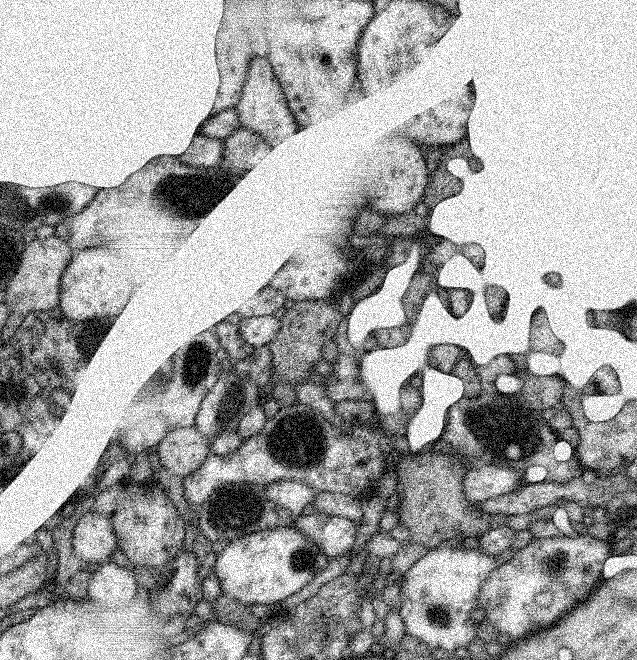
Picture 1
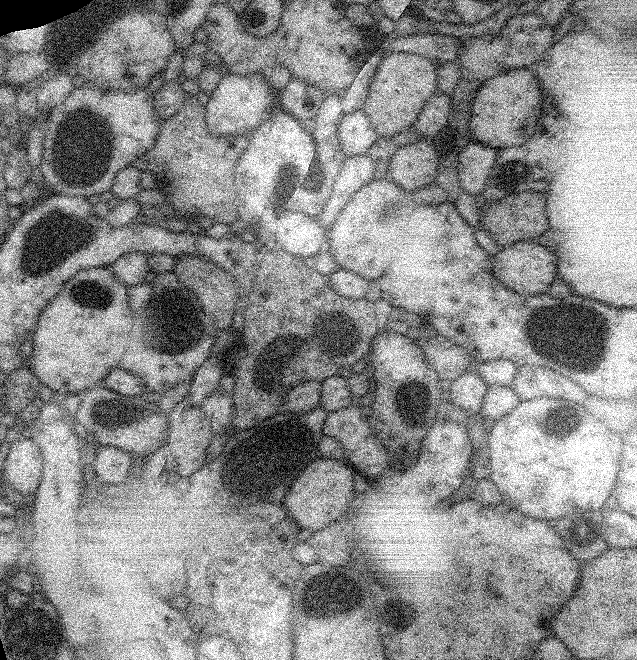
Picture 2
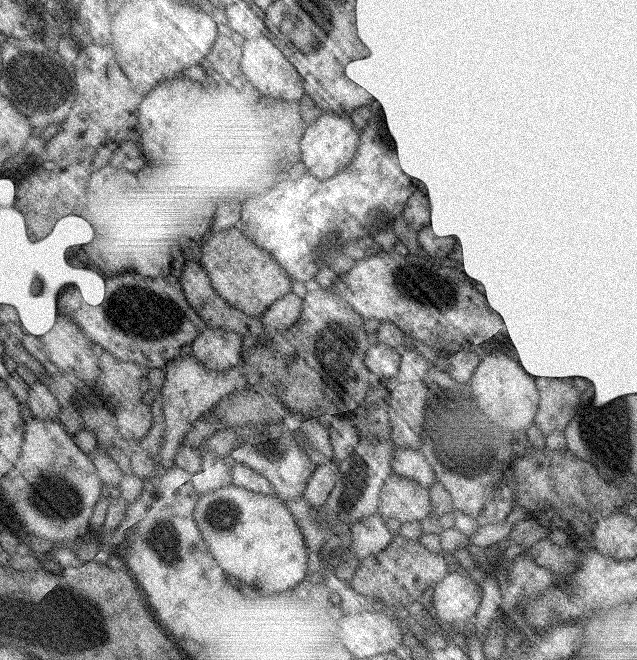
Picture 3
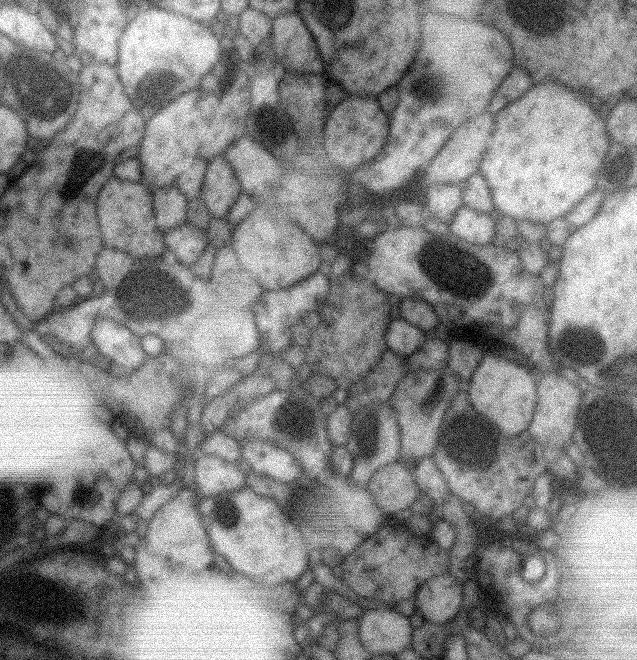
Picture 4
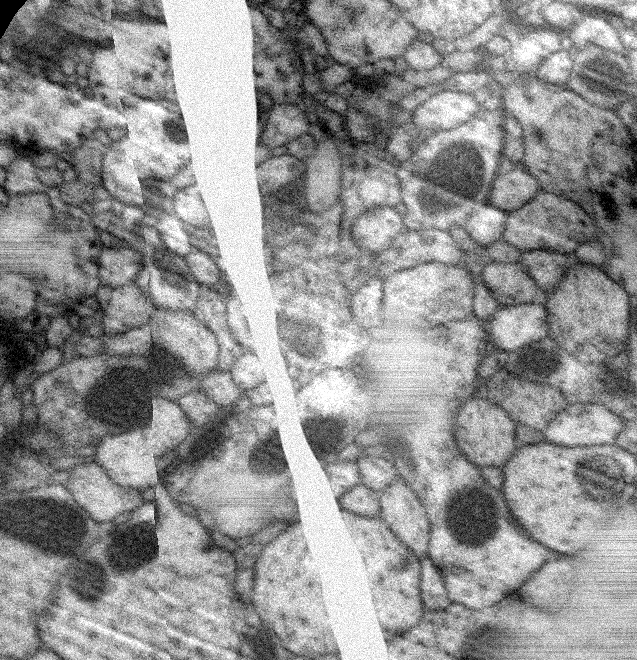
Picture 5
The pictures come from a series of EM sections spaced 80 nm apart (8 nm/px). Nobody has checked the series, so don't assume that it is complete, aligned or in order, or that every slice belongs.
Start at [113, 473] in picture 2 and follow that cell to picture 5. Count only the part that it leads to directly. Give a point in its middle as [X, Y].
[118, 266]

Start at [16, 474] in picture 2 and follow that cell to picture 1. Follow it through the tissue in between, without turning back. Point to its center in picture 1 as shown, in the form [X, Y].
[112, 587]

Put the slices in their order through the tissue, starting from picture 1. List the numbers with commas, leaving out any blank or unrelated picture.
1, 4, 5, 3, 2

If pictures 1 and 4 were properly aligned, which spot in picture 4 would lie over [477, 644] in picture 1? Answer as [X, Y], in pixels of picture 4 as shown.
[40, 499]

